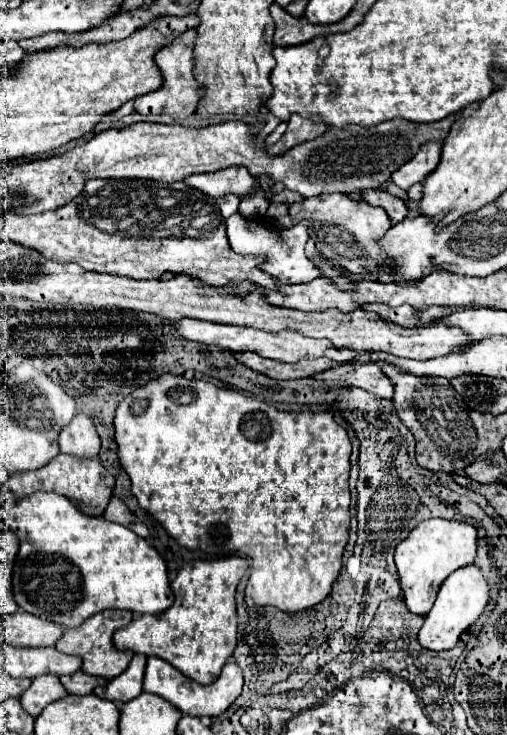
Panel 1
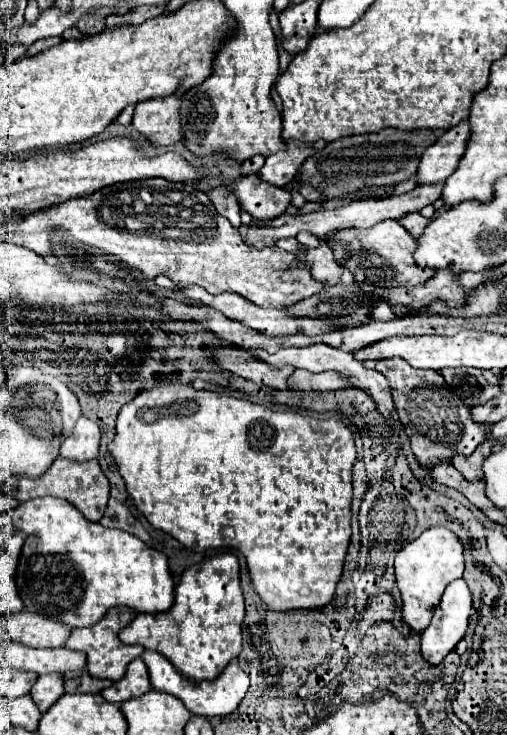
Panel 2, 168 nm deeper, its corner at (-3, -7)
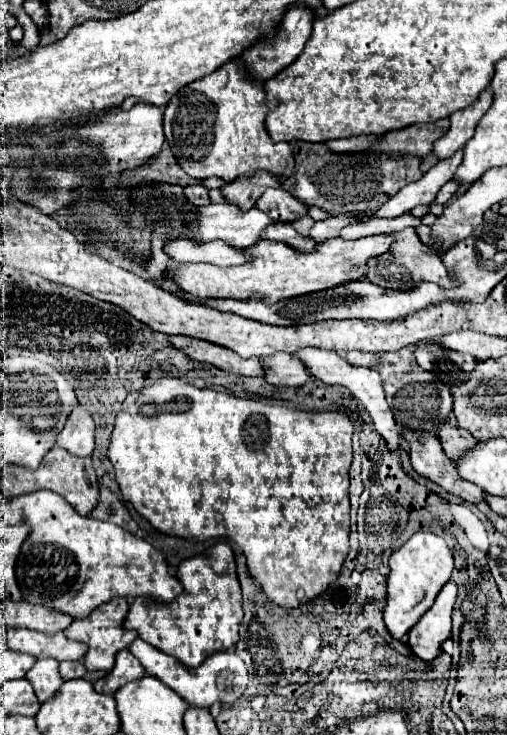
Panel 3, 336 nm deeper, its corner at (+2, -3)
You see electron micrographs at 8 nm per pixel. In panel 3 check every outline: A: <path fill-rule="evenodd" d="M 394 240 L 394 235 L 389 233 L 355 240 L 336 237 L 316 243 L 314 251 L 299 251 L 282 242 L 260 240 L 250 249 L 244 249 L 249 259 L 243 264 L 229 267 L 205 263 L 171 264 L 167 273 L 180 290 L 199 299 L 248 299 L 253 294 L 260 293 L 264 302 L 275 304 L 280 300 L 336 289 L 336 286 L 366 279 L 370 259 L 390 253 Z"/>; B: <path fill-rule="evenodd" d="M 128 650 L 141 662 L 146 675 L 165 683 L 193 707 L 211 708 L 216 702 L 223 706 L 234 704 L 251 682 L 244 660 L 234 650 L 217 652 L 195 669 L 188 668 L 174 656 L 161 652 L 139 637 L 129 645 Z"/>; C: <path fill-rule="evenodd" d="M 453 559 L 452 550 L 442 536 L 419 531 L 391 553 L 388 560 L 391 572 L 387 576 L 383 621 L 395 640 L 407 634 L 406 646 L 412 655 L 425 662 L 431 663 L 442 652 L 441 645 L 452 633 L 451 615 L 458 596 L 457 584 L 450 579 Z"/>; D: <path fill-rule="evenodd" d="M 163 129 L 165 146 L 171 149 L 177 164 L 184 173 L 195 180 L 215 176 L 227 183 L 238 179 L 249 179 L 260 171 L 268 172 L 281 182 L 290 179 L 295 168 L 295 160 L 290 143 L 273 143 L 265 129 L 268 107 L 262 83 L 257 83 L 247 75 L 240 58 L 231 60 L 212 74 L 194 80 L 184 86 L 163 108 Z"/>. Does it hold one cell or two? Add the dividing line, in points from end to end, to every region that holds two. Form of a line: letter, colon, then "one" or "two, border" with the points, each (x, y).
A: one
B: one
C: two, border (449, 578), (436, 595), (432, 604), (418, 618), (407, 634)
D: one

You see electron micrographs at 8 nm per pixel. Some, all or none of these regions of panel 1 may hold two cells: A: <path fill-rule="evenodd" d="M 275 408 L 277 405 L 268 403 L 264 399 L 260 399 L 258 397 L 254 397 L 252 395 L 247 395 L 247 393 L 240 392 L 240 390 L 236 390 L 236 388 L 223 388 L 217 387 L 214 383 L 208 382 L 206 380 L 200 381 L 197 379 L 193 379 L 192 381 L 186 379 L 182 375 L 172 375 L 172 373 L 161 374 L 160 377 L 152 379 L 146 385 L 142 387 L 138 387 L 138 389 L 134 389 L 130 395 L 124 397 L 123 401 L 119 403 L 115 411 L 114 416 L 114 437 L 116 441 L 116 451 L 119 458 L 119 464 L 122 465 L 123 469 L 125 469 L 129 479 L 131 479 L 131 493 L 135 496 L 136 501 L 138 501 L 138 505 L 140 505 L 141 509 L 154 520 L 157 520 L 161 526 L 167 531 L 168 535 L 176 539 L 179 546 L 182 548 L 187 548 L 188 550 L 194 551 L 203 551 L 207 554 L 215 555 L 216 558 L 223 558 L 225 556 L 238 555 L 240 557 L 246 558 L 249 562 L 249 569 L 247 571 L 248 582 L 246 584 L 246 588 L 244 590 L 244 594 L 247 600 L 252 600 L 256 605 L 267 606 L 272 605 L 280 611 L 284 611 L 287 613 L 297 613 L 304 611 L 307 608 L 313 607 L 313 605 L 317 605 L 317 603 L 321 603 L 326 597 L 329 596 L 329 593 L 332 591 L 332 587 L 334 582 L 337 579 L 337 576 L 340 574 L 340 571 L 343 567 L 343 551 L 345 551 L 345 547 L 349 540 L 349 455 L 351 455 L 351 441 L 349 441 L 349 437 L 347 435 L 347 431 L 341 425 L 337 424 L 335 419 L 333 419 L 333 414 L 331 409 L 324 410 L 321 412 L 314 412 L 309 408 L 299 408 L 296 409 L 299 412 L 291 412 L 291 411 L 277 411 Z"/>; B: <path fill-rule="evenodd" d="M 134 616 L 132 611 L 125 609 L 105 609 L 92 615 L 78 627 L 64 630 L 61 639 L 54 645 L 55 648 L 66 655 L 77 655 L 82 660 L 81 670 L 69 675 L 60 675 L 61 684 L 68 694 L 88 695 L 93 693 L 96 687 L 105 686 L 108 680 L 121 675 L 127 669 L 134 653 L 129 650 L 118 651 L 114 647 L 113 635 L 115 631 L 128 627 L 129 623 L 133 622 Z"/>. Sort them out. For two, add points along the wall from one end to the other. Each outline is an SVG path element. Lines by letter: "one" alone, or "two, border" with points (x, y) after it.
A: one
B: two, border (81, 670), (88, 674), (103, 676), (107, 680)

